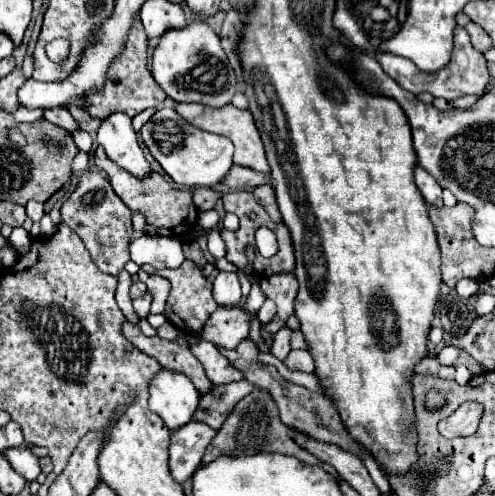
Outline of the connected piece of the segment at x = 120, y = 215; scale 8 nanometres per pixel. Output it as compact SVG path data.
M92 170L84 172L76 190L64 202L60 212L62 212L62 222L66 222L86 244L94 264L102 272L118 276L118 272L130 260L129 244L130 236L132 236L132 212L116 196L110 182L100 172L92 172Z

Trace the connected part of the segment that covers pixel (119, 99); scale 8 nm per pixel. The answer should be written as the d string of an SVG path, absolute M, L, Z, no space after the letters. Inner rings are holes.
M134 20L134 28L130 28L126 48L122 50L122 56L118 56L118 60L114 60L114 64L110 64L110 72L106 76L106 84L102 86L102 92L90 92L90 96L86 96L86 100L80 100L80 106L92 118L106 120L106 116L110 116L114 112L124 112L130 118L134 118L136 114L140 114L146 108L152 108L152 106L158 108L158 104L168 98L146 66L148 64L146 50L148 50L148 40L142 30L142 22Z

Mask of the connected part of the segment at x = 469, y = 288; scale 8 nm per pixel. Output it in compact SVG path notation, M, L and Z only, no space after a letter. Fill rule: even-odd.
M462 278L458 284L456 284L456 292L460 298L470 298L478 292L478 280L470 280L470 278Z

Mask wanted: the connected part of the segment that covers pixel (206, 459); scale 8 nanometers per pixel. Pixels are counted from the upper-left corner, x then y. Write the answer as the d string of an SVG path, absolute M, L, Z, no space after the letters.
M256 388L252 394L248 394L244 400L238 402L238 406L234 408L234 412L228 416L228 420L224 422L224 426L218 430L218 436L206 448L206 454L202 456L202 462L200 464L210 464L218 456L248 456L248 454L256 454L256 452L290 454L290 456L296 456L300 462L310 464L310 466L320 466L326 472L332 474L336 480L342 480L332 466L322 462L314 454L310 454L306 448L298 446L290 438L290 430L288 430L288 426L284 426L280 422L278 408L276 408L272 396L266 390L262 390L262 388Z

